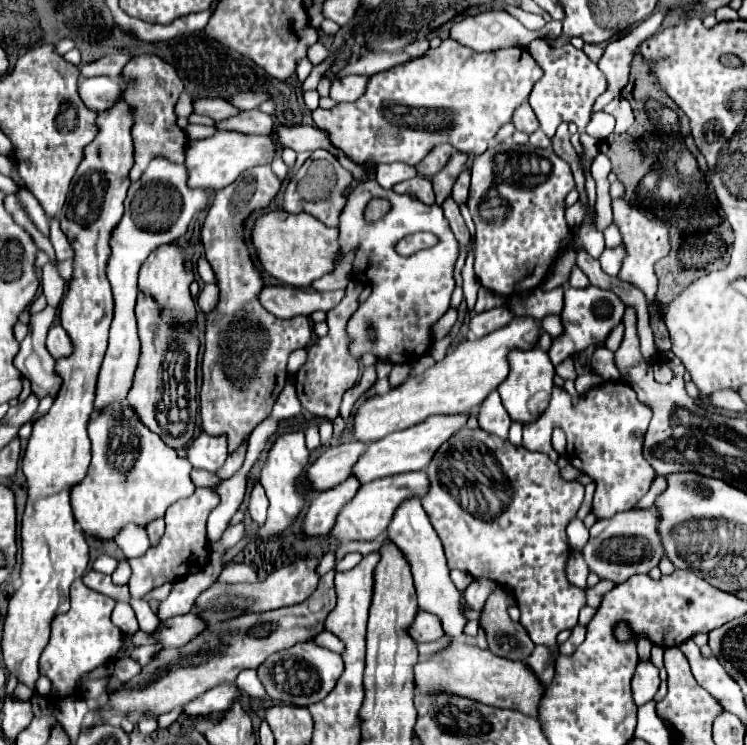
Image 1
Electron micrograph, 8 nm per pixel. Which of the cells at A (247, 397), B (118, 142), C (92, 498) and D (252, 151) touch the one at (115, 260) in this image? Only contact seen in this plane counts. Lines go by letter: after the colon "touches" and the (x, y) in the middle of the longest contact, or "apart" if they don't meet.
A: touches (209, 202)
B: touches (112, 298)
C: touches (104, 410)
D: touches (192, 186)

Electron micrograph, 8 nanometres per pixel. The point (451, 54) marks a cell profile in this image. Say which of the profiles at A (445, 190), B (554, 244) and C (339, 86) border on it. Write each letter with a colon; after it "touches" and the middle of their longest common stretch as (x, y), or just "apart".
A: touches (463, 153)
B: touches (481, 153)
C: touches (360, 96)

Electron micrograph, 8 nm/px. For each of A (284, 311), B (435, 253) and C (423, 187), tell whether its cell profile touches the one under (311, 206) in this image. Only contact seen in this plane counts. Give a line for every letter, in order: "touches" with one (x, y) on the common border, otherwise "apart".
A: apart
B: touches (344, 206)
C: apart

